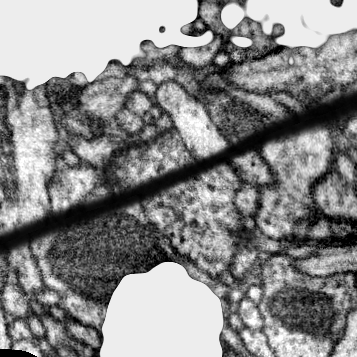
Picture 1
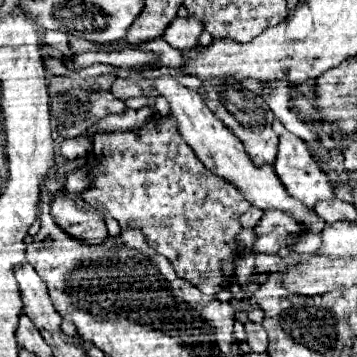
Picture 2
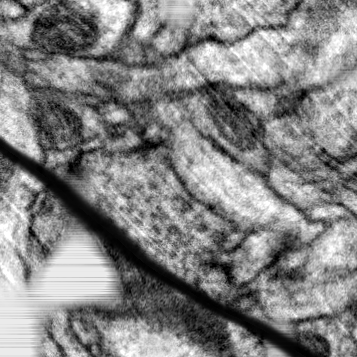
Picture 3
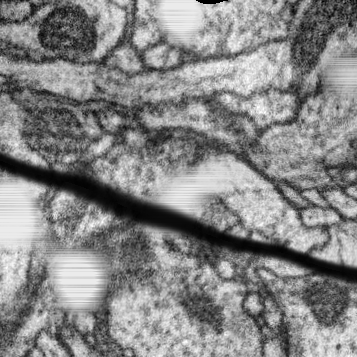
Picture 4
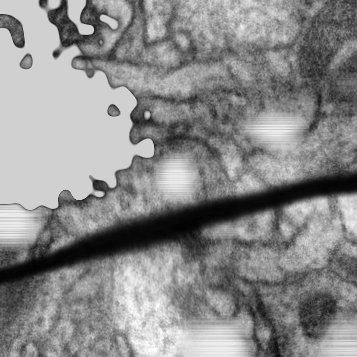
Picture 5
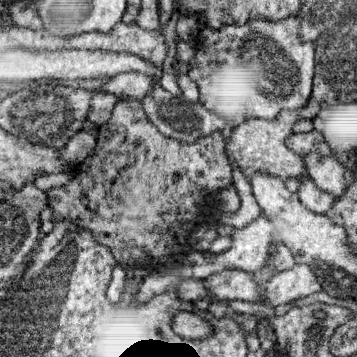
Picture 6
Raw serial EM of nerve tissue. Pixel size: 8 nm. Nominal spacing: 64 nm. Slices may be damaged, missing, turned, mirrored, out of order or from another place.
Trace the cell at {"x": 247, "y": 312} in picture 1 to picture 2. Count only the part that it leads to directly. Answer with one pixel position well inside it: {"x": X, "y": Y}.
{"x": 256, "y": 338}

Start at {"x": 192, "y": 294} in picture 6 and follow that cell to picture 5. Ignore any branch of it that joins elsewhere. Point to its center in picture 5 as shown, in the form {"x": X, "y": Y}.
{"x": 214, "y": 257}

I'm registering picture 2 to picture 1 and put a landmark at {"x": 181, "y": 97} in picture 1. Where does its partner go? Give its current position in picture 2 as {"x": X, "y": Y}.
{"x": 173, "y": 81}

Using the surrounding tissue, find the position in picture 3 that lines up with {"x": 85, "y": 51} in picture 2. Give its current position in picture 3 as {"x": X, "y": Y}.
{"x": 74, "y": 67}

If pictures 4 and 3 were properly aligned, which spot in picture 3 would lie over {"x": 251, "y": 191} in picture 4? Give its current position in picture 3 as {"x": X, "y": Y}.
{"x": 245, "y": 194}

